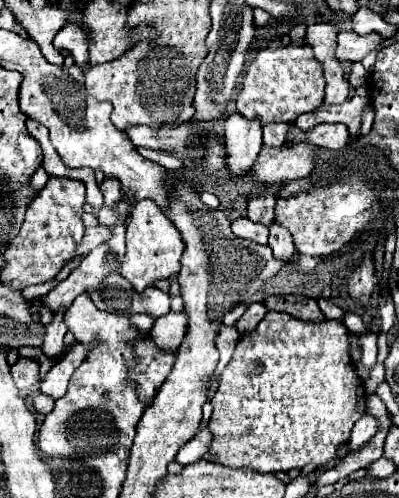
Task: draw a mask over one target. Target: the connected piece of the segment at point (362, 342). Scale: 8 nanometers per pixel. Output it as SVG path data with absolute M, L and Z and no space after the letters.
M370 332L368 336L352 336L358 346L362 348L362 364L366 370L372 370L376 364L376 334Z

